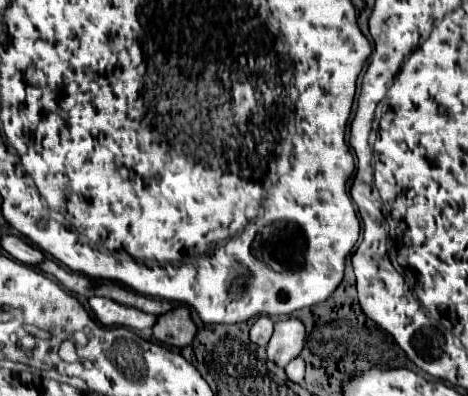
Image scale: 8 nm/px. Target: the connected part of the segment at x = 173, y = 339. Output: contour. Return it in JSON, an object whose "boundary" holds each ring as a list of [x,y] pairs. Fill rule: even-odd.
{"boundary":[[[180,306],[160,314],[156,324],[152,326],[152,336],[166,346],[188,346],[188,342],[192,342],[192,338],[196,336],[196,326],[190,318],[190,310]]]}

